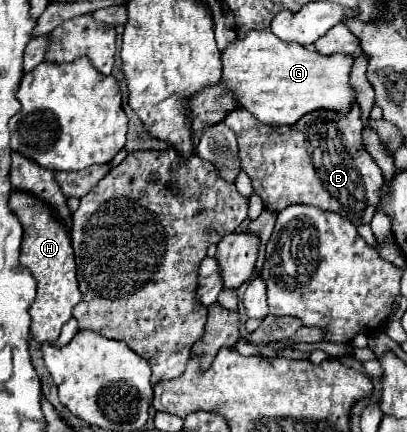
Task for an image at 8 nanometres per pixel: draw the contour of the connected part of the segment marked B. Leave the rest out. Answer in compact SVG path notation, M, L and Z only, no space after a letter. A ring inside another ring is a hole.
M352 103L346 113L318 109L318 111L306 113L294 125L268 127L268 125L258 125L258 121L254 121L254 117L250 117L250 113L246 113L244 109L234 109L224 117L224 125L236 133L238 157L240 157L242 169L250 175L252 187L262 197L268 211L278 213L286 205L304 203L304 205L314 205L322 211L334 211L344 219L352 221L354 225L362 225L362 223L370 223L372 215L376 213L384 177L380 167L374 163L374 159L362 145L364 127L362 127L360 113L362 111L358 103Z

